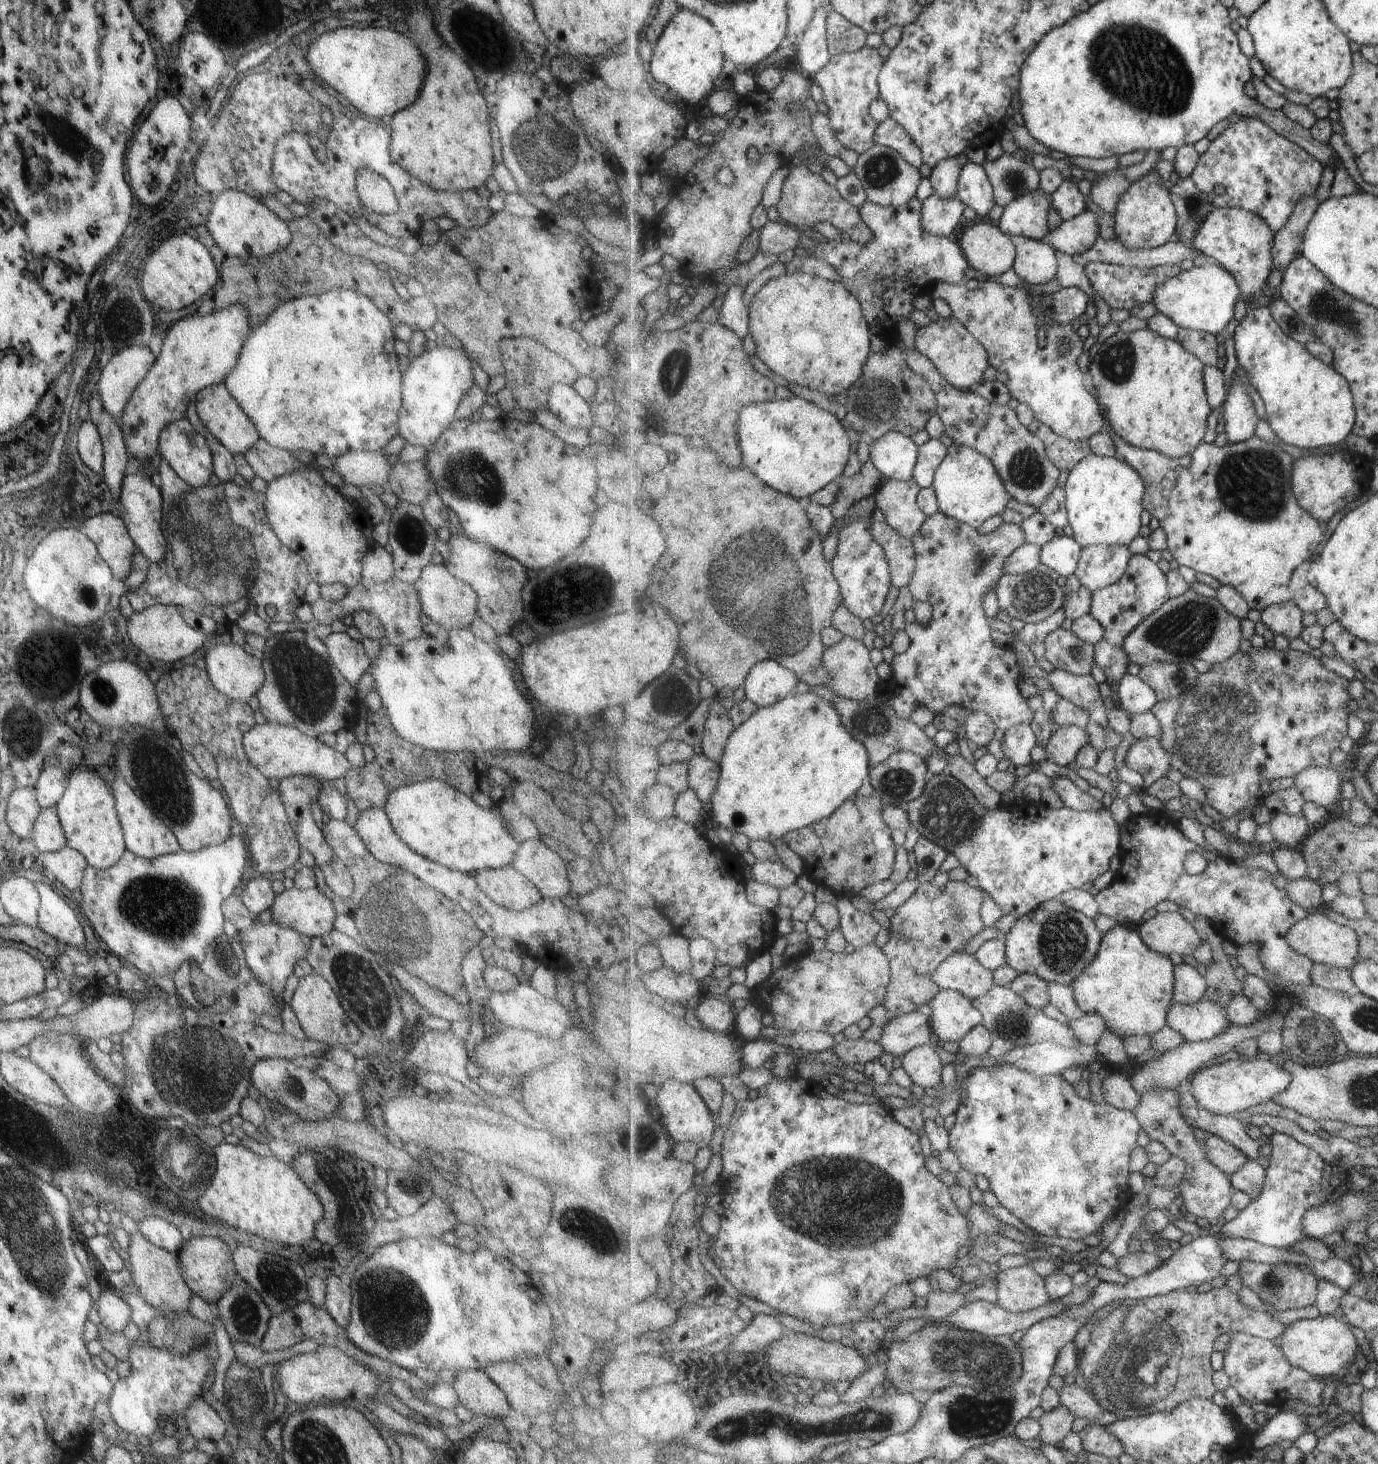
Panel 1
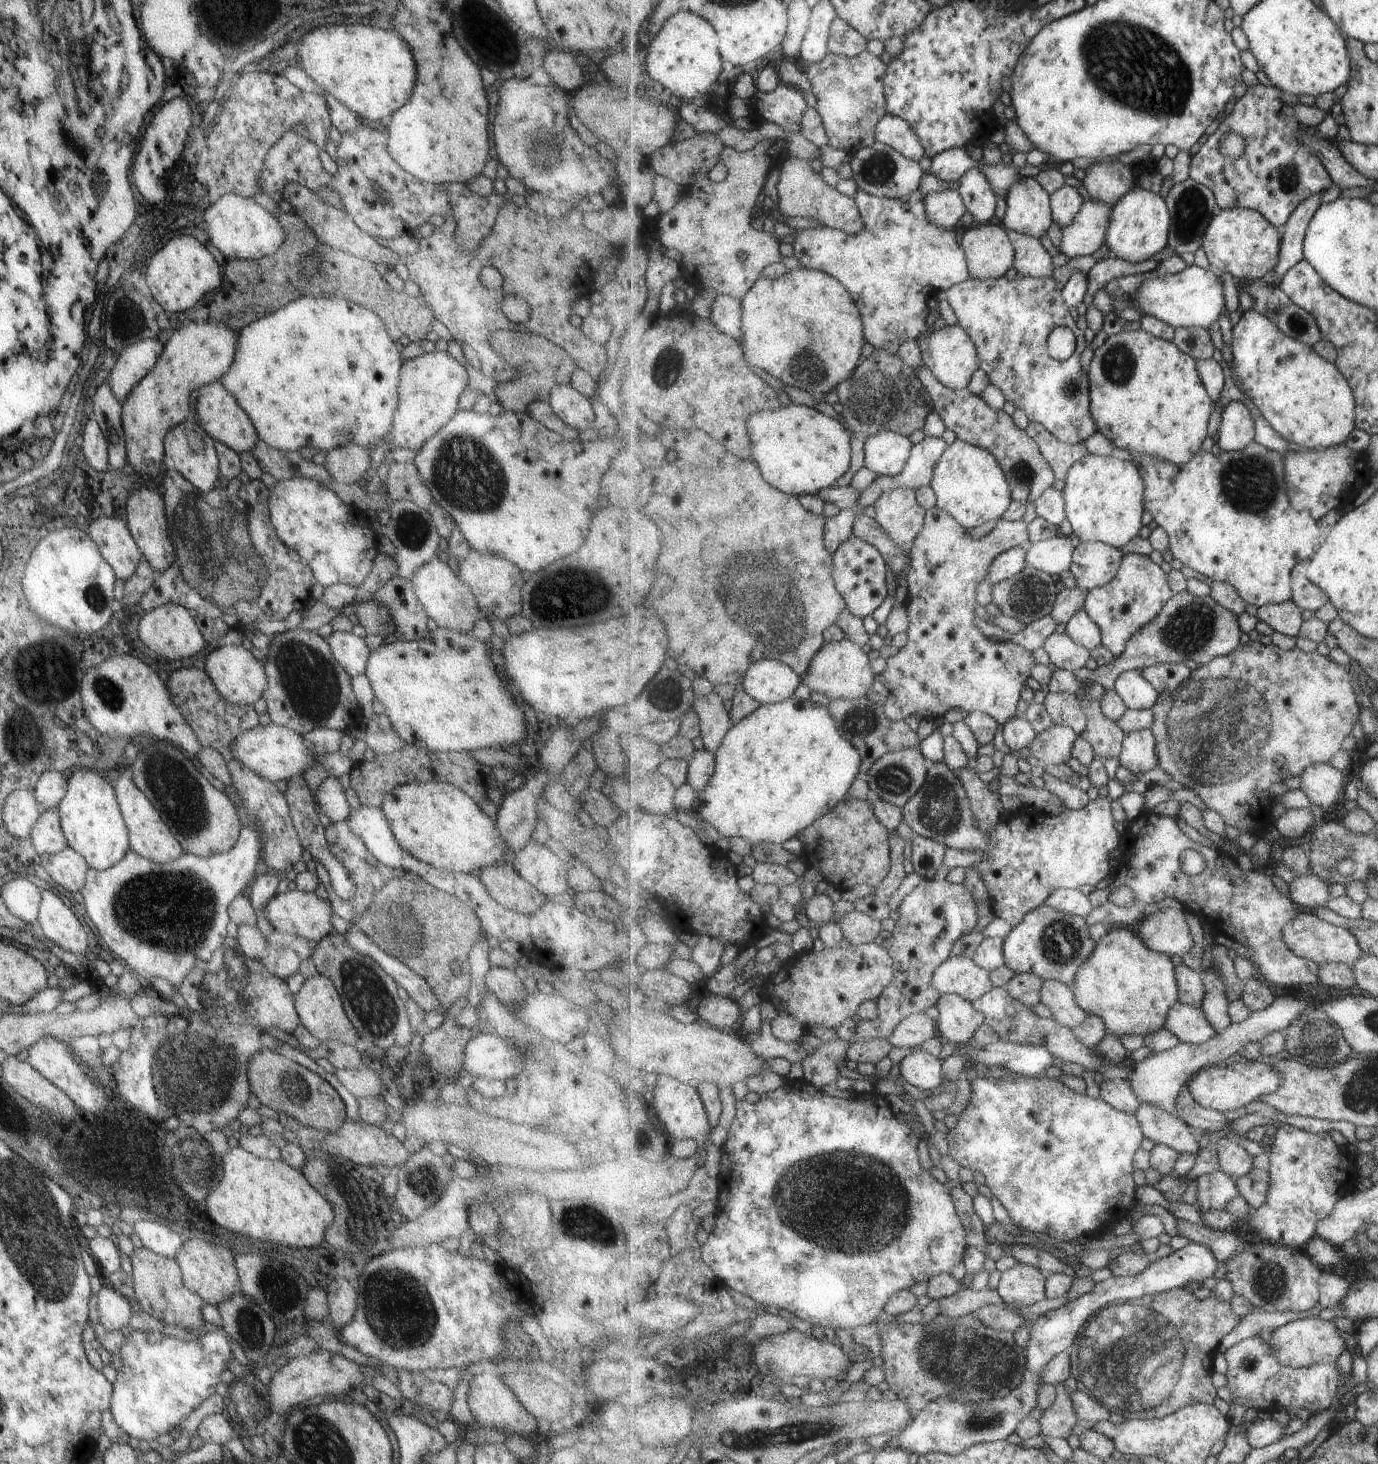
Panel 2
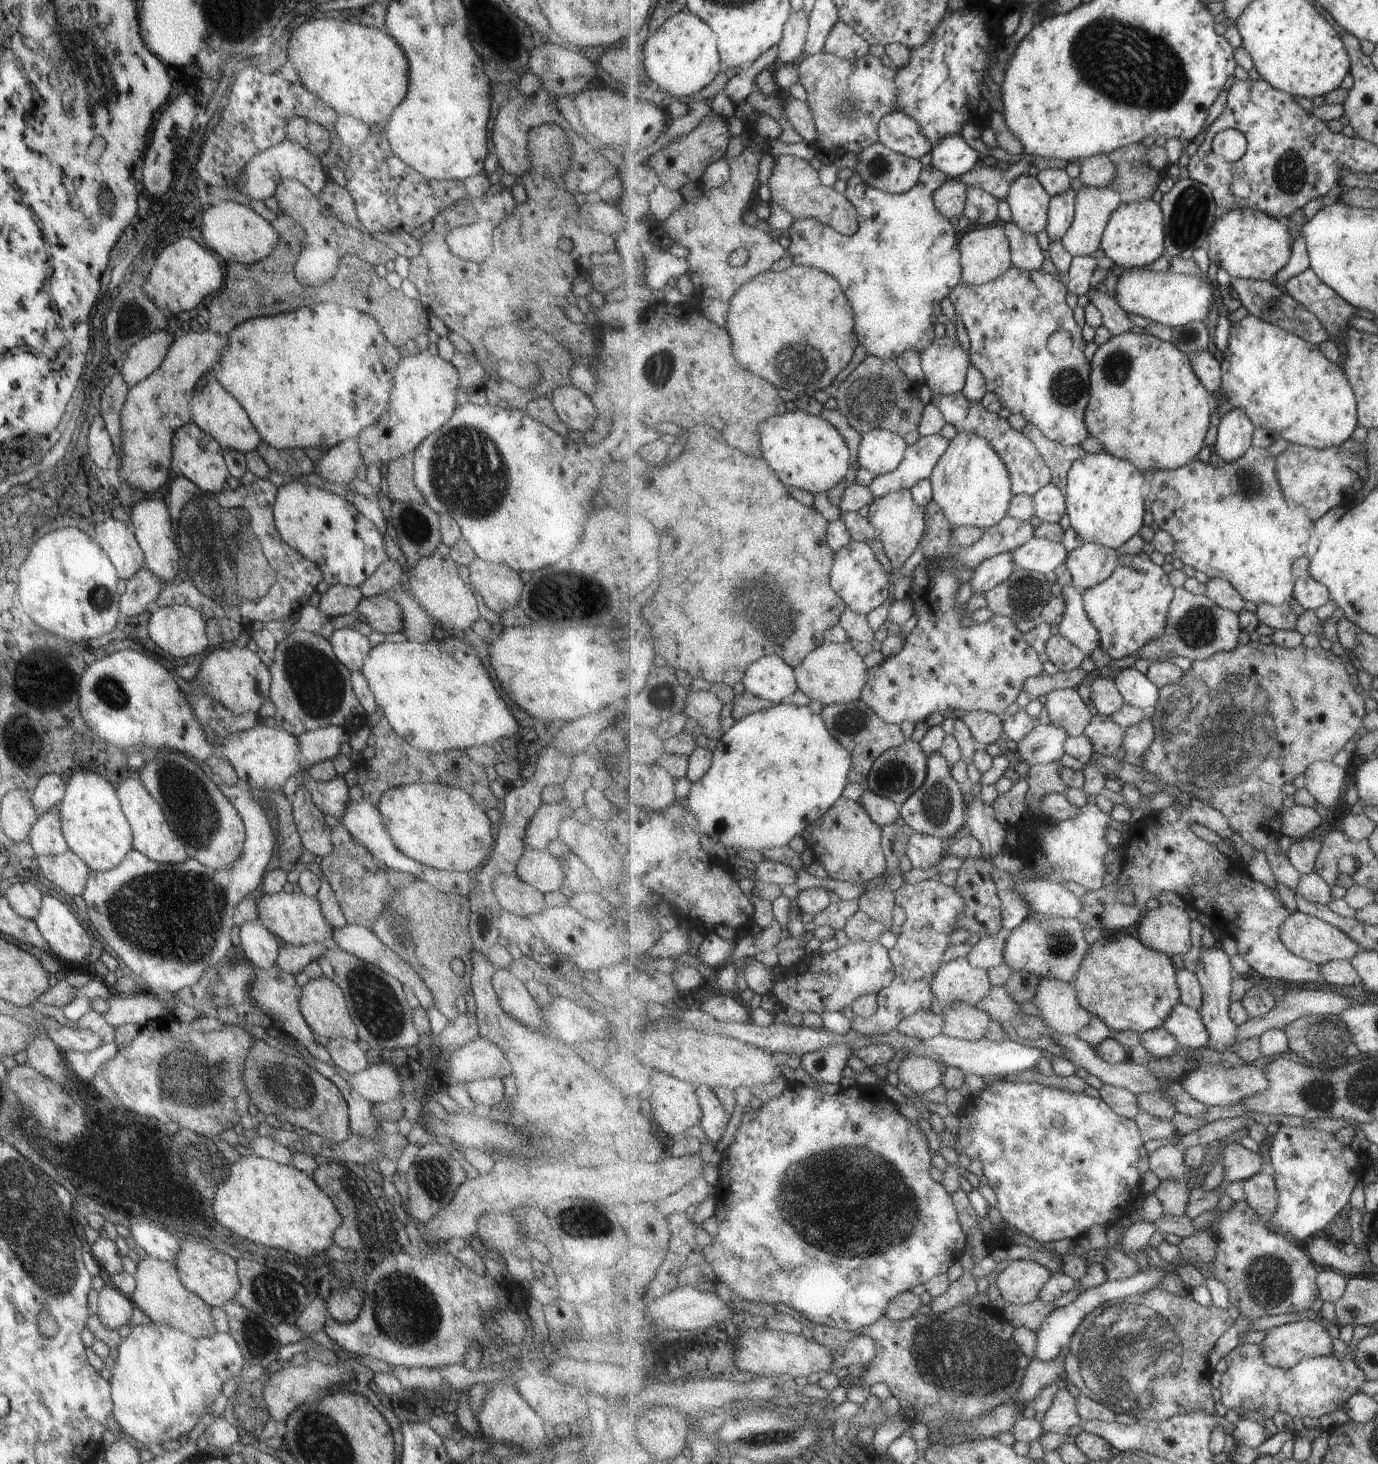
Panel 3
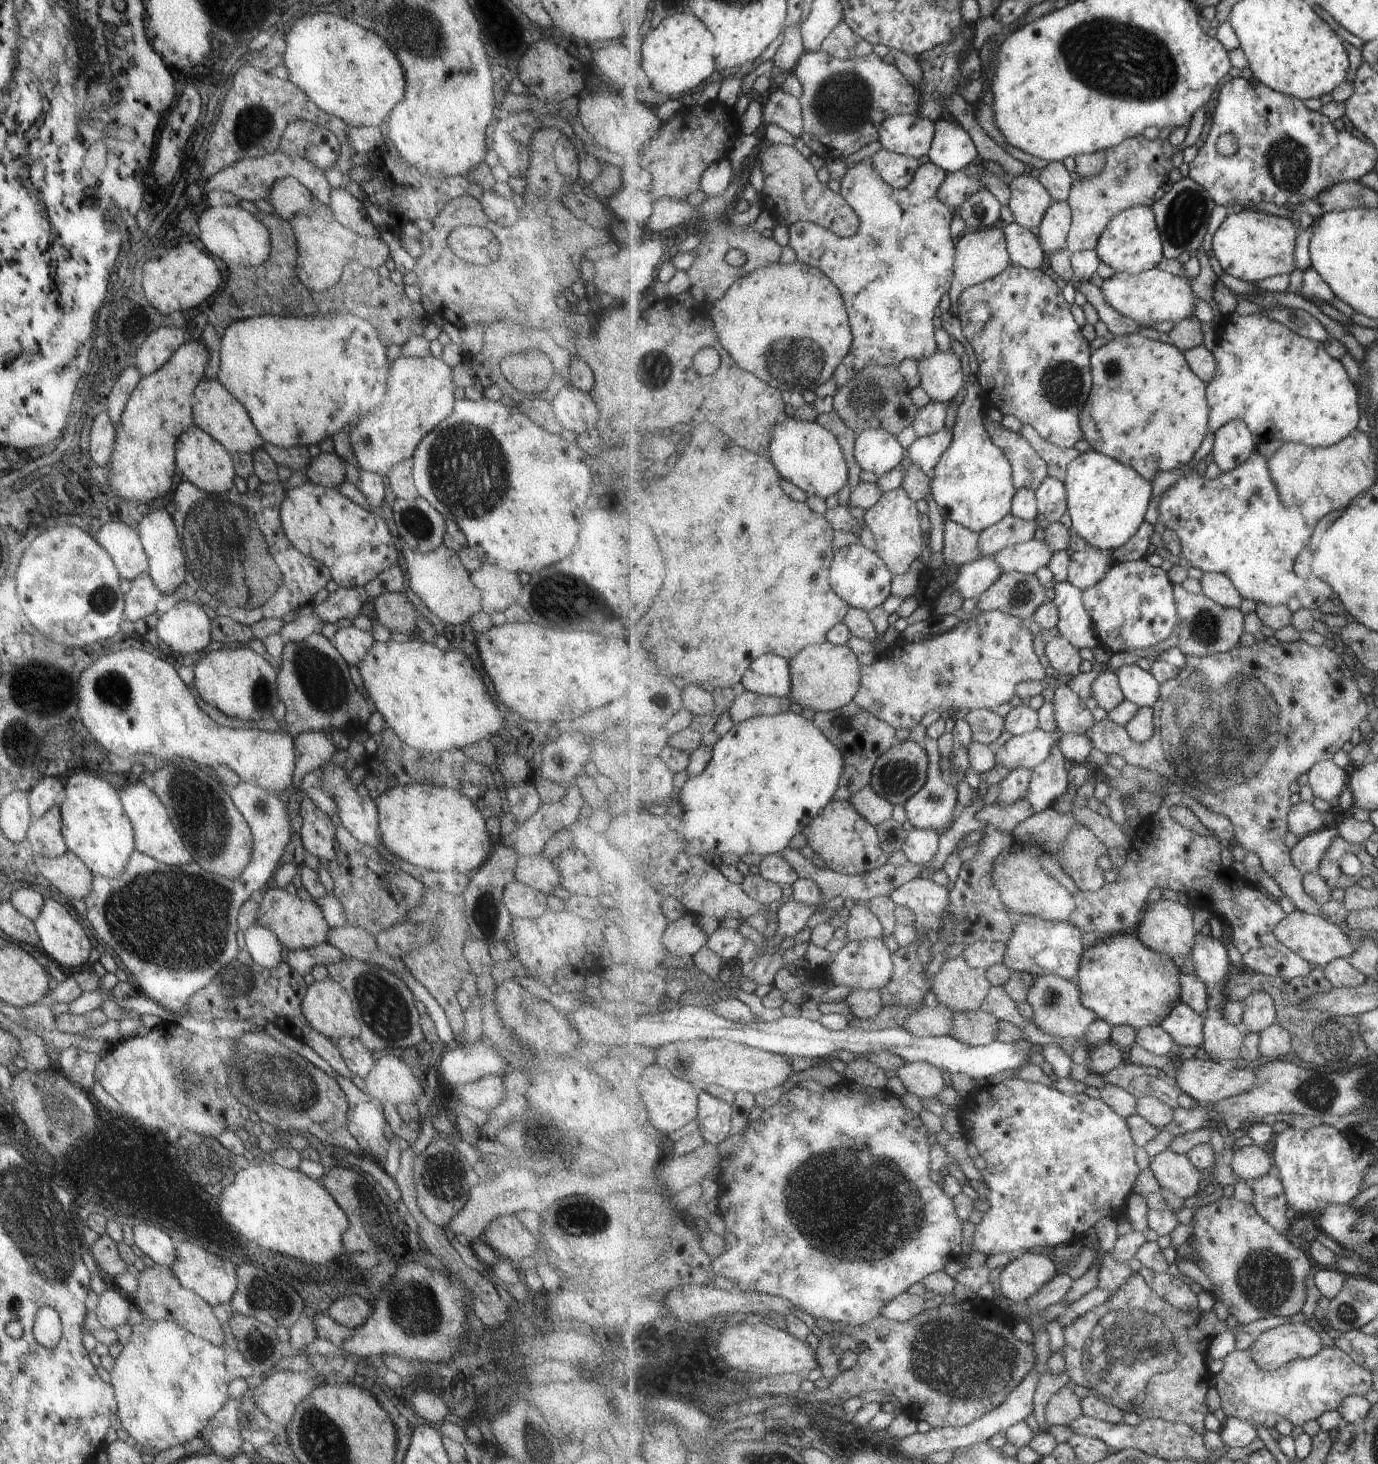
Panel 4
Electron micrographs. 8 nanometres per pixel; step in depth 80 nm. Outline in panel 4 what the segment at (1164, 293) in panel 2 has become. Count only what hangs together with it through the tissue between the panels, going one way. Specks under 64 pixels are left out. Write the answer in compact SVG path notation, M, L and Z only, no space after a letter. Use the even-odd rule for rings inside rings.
M1153 268L1140 274L1116 272L1111 278L1102 283L1102 290L1111 302L1111 306L1119 310L1123 316L1133 318L1145 327L1151 322L1168 322L1176 325L1180 321L1193 318L1196 300L1201 300L1191 288L1191 280L1187 276L1177 276ZM1198 298L1198 299L1196 299Z

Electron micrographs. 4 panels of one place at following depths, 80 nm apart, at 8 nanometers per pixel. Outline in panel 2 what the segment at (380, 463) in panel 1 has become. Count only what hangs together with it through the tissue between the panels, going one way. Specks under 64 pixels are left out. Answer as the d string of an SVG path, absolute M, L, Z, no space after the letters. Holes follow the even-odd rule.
M345 444L327 452L322 466L329 472L333 481L357 484L361 478L367 476L371 468L369 454L368 449L355 444Z

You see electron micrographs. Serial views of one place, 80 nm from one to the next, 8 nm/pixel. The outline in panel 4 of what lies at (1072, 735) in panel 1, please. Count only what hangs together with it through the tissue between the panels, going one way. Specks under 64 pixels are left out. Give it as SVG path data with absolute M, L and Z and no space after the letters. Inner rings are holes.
M1039 728L1025 735L1011 737L996 752L996 760L1002 767L1011 768L1011 771L1017 768L1032 771L1049 760L1055 748L1060 748L1055 734Z

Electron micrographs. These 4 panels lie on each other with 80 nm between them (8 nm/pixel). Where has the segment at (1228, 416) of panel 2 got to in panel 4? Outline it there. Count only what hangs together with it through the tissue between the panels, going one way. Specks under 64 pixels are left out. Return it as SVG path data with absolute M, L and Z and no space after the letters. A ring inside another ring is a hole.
M1229 420L1219 428L1213 442L1212 455L1221 472L1229 472L1245 464L1257 451L1254 433L1245 420Z

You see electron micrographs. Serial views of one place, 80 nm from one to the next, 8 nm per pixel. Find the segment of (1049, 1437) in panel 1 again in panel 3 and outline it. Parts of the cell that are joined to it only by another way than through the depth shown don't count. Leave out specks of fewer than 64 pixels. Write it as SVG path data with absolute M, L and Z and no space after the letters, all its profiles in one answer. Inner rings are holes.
M1063 1387L1055 1394L1053 1405L1043 1418L1044 1431L1067 1436L1071 1427L1081 1422L1082 1419L1077 1410L1077 1399Z

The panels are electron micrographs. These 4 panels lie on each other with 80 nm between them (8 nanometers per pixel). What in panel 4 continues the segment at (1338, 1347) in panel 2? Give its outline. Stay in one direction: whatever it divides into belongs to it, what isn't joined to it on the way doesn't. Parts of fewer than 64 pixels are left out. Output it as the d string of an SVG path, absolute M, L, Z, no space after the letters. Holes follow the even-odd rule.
M1284 1324L1262 1332L1250 1346L1255 1364L1278 1370L1303 1357L1313 1357L1324 1347L1321 1336L1307 1324Z

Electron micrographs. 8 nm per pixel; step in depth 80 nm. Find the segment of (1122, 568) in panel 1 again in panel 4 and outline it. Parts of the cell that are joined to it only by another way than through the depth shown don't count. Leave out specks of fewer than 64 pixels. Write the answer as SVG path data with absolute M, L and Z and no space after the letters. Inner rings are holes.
M1092 545L1073 552L1068 564L1067 580L1083 591L1101 582L1117 562L1111 552L1107 552L1109 550L1101 550Z

